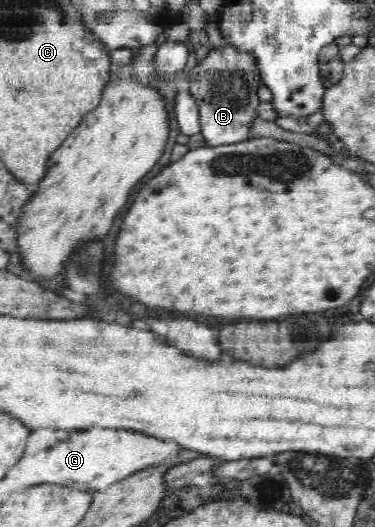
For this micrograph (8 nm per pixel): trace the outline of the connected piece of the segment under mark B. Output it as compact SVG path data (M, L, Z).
M225 42L223 48L212 49L209 54L195 68L190 68L190 93L197 101L200 110L200 133L208 146L221 146L243 142L250 138L249 129L251 121L257 114L259 96L257 90L262 83L256 60L252 54L239 52Z

